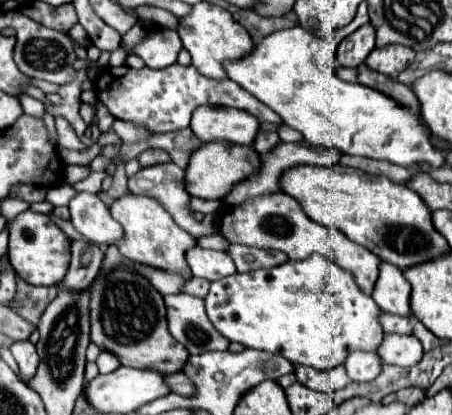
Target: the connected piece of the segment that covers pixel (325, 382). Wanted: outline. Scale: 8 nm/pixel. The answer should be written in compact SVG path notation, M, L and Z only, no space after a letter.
M295 366L295 376L297 380L311 388L311 390L319 390L319 392L335 392L345 388L347 384L351 384L353 380L349 380L347 372L343 366L337 366L333 370L315 370L315 368L307 368L307 366Z

